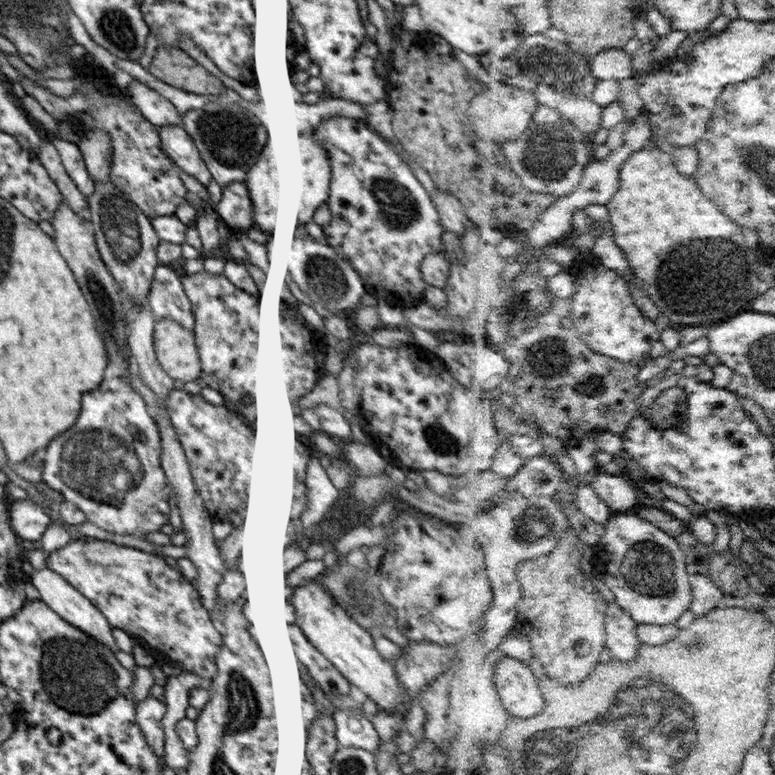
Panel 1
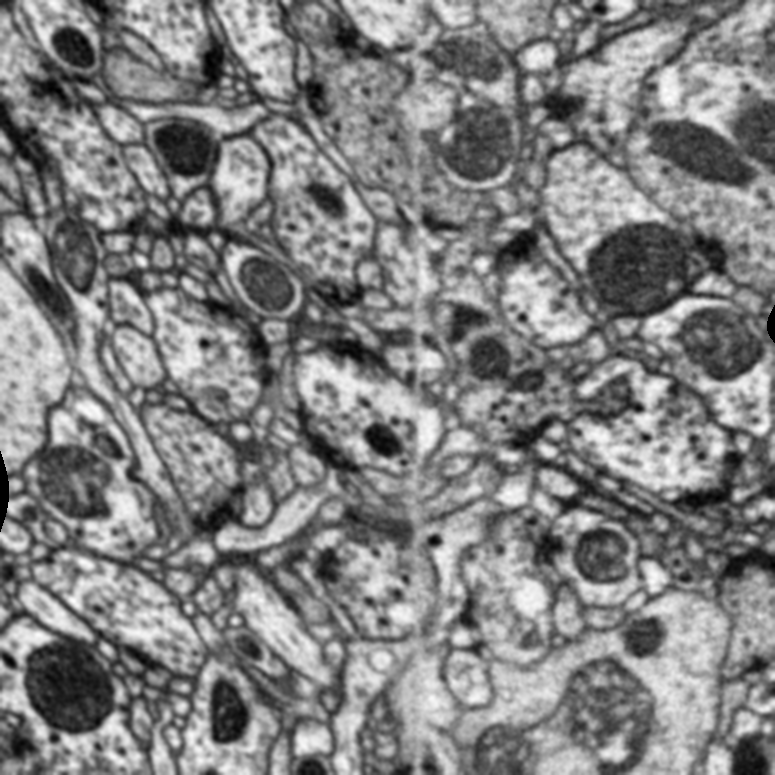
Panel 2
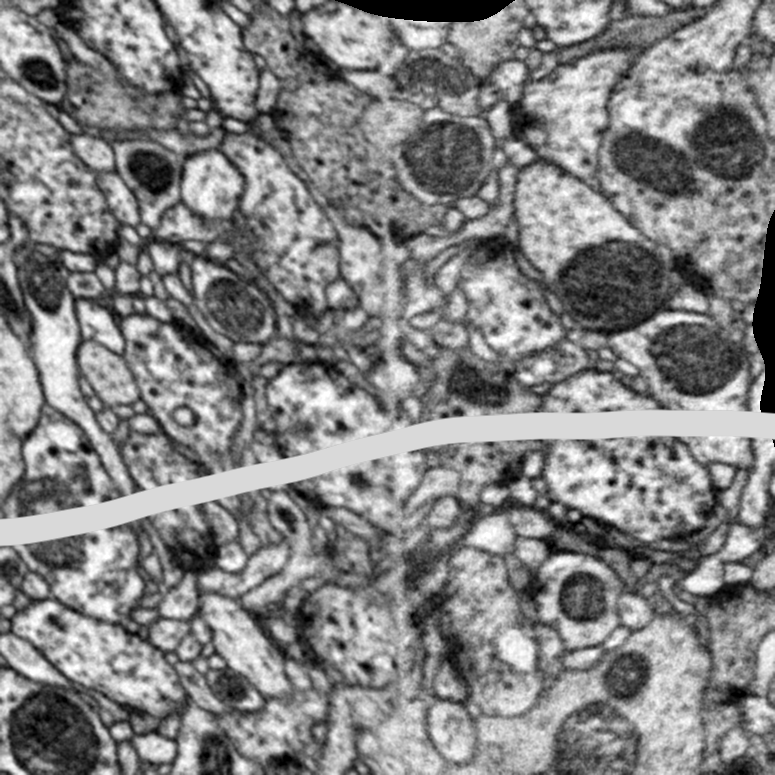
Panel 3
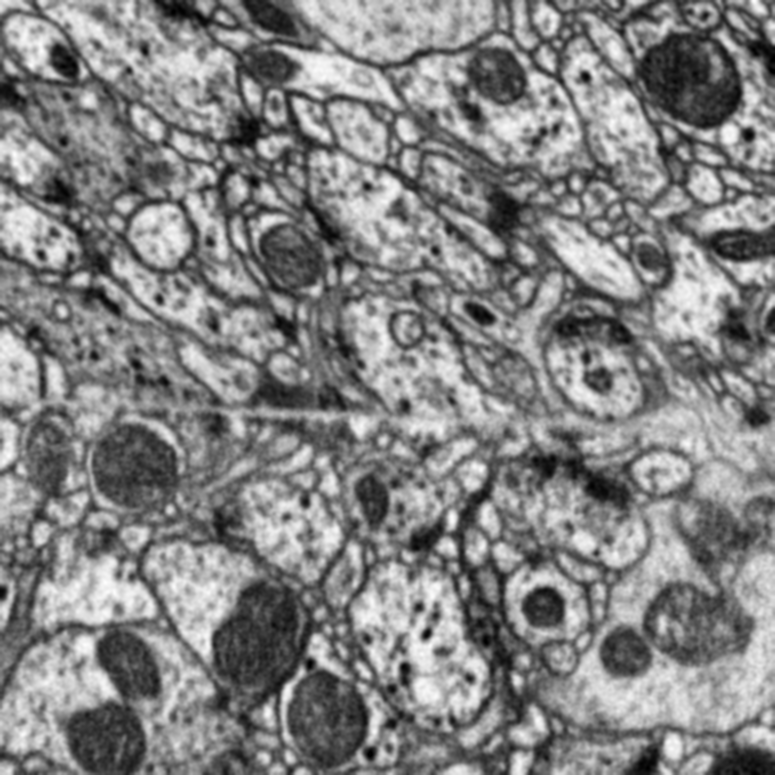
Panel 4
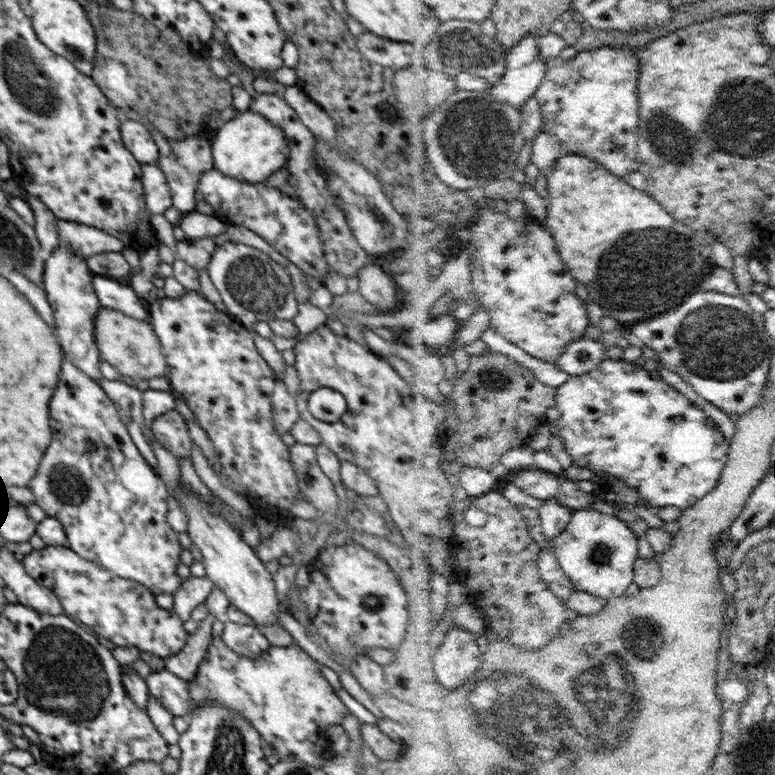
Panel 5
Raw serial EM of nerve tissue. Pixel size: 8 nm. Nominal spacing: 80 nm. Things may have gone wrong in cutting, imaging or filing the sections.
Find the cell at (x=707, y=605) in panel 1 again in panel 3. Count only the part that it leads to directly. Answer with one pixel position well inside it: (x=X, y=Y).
(x=637, y=613)

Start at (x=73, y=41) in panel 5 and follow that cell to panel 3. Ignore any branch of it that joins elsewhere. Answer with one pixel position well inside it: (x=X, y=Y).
(x=25, y=48)

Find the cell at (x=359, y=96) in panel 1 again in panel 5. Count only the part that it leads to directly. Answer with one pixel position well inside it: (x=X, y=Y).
(x=252, y=28)

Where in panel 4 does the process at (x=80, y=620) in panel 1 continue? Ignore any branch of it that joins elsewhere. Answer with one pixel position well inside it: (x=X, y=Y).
(x=611, y=44)

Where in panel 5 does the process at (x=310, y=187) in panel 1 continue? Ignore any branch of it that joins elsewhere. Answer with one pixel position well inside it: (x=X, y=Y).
(x=250, y=148)

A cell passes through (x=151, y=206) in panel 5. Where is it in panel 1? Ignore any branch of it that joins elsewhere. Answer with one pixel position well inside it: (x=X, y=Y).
(x=179, y=146)

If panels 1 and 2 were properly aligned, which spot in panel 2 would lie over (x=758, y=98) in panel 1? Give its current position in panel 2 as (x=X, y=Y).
(x=685, y=82)

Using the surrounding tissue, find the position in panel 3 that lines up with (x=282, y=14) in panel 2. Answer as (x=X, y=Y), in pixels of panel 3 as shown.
(x=246, y=38)

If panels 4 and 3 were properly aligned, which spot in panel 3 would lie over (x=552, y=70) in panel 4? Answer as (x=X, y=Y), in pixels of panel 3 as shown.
(x=45, y=593)

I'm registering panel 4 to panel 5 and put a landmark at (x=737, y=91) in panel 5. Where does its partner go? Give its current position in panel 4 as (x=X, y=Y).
(x=75, y=724)

